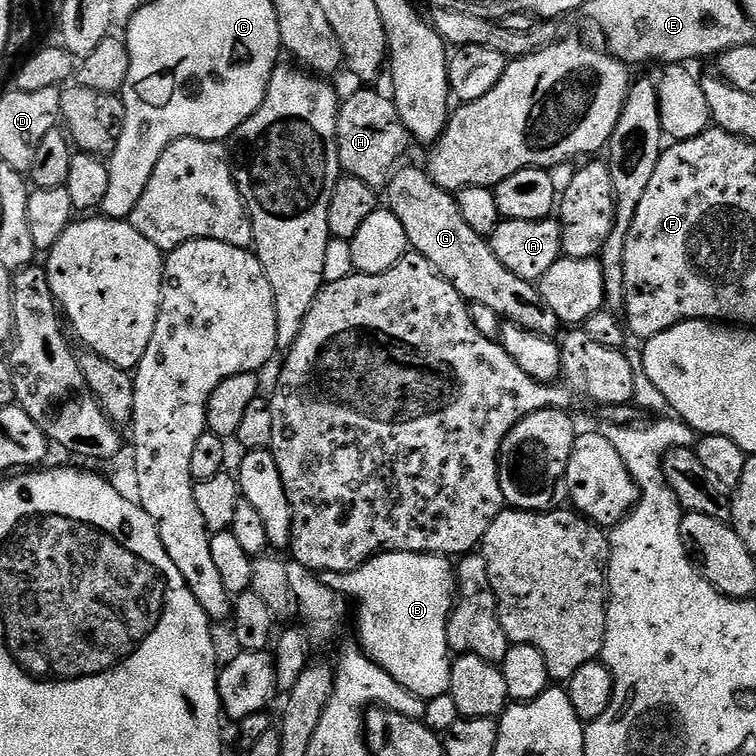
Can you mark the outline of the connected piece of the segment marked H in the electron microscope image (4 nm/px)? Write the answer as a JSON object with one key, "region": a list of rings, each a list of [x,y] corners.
{"region":[[[356,92],[340,106],[338,118],[338,158],[347,175],[362,178],[370,187],[384,190],[397,171],[404,151],[410,145],[408,127],[404,125],[391,95],[380,92]]]}

